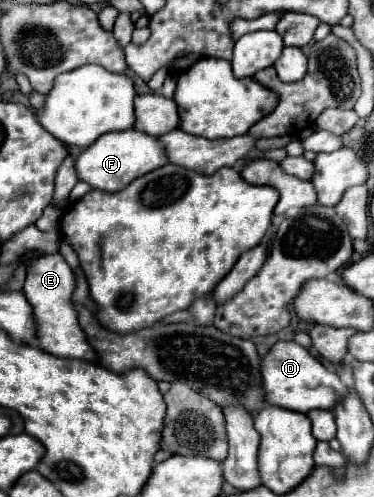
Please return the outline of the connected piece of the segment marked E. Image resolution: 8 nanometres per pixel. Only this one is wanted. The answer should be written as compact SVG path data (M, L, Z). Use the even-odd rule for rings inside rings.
M43 254L37 260L33 260L33 266L27 272L27 280L23 286L23 292L33 306L33 314L37 320L37 346L53 356L59 358L77 358L77 360L89 360L99 362L99 354L95 348L87 342L87 336L83 334L79 322L77 322L77 310L73 306L73 292L75 292L75 274L63 260L63 256L57 254Z

